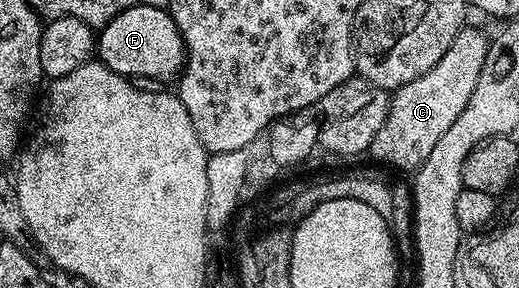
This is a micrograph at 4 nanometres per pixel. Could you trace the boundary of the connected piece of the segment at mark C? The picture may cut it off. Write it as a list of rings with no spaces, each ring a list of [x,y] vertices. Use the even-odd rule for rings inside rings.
[[[465,28],[453,44],[449,44],[449,52],[445,52],[425,76],[417,76],[417,80],[409,80],[409,84],[394,91],[390,95],[391,107],[385,116],[385,124],[381,124],[377,136],[373,136],[370,157],[399,170],[418,170],[429,152],[433,152],[437,140],[441,140],[453,120],[461,116],[465,104],[469,104],[469,96],[473,96],[473,88],[477,88],[477,76],[481,76],[481,68],[487,59],[488,45],[488,35]]]

